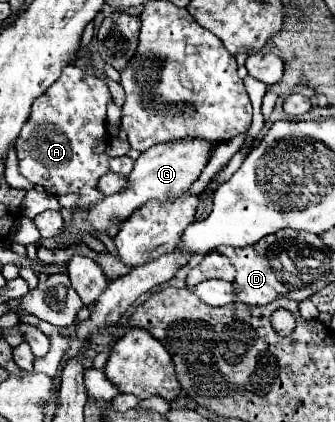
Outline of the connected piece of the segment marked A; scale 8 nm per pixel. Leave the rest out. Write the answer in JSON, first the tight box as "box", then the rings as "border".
{"box":[16,64,112,208],"border":[[[68,64],[62,76],[32,104],[32,114],[24,124],[16,154],[20,174],[32,180],[52,196],[76,192],[80,200],[76,206],[86,208],[94,200],[100,200],[96,184],[100,176],[108,172],[106,154],[106,106],[112,102],[108,86],[94,76],[88,76],[82,68]]]}

